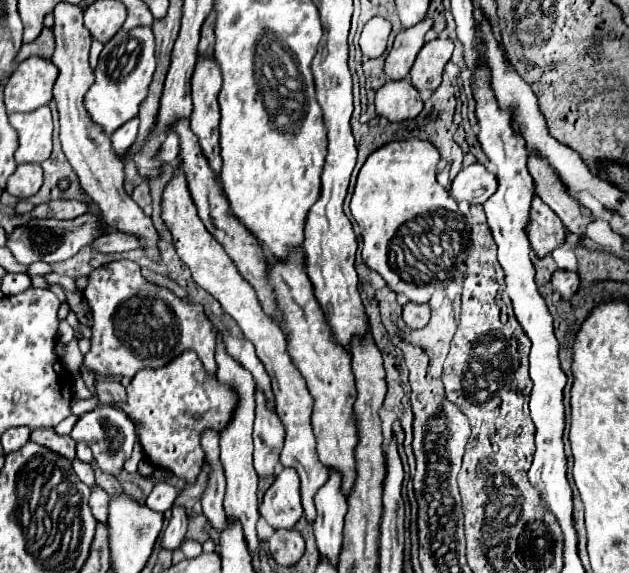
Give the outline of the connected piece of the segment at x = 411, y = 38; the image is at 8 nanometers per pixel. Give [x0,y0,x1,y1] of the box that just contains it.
[384,18,432,80]

